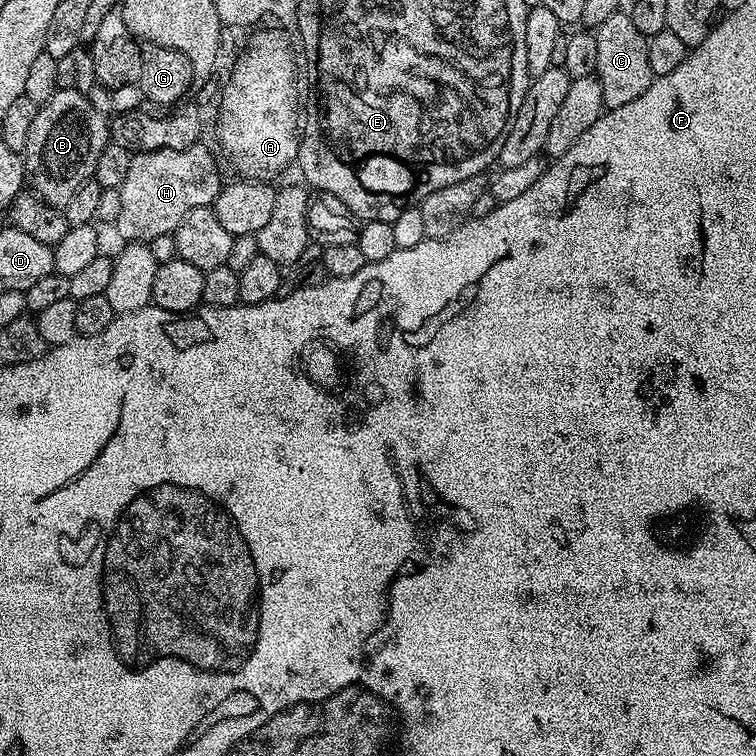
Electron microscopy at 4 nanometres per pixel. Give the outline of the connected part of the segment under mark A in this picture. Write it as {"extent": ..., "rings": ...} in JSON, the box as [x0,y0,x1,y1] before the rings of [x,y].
{"extent":[218,26,302,181],"rings":[[[264,26],[253,31],[244,53],[236,60],[228,81],[222,84],[218,96],[218,138],[223,142],[226,158],[231,158],[235,168],[240,168],[240,178],[246,180],[271,181],[271,176],[284,172],[297,163],[300,155],[300,133],[302,131],[302,92],[292,83],[292,44],[276,26]]]}

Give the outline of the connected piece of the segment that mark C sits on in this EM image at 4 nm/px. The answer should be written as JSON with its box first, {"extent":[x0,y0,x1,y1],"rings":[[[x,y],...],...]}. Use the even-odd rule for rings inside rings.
{"extent":[594,10,654,109],"rings":[[[624,10],[610,14],[606,22],[598,25],[594,35],[598,42],[598,66],[595,78],[602,86],[605,109],[626,106],[626,102],[634,102],[634,98],[646,94],[654,79],[646,55],[648,37],[643,36],[634,27],[631,15]]]}

